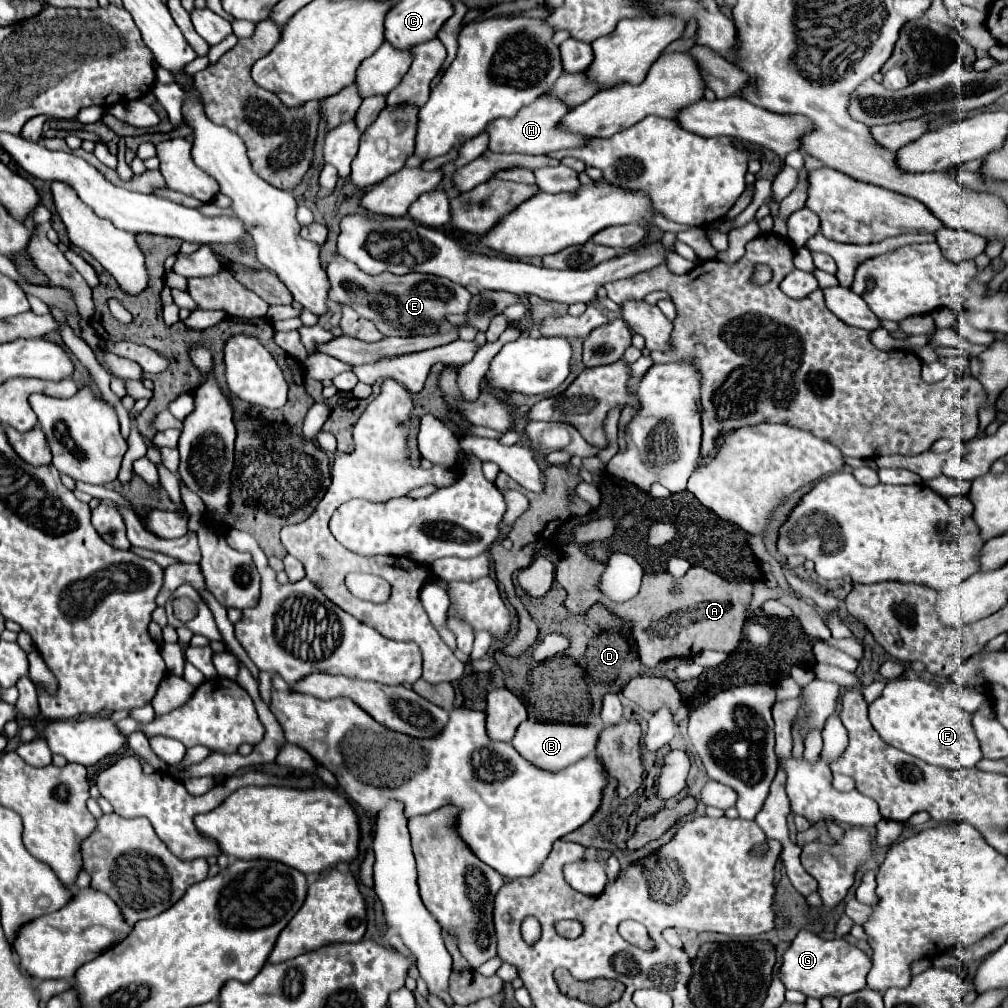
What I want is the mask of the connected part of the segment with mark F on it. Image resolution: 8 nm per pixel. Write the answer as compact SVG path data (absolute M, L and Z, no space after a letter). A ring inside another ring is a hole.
M893 679L879 699L869 705L869 719L875 731L893 747L915 755L943 769L975 767L981 761L981 747L971 725L971 713L949 705L941 691L921 679Z

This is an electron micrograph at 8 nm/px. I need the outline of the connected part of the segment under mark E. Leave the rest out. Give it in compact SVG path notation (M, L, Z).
M337 257L327 265L327 277L331 283L329 301L353 307L359 315L373 321L385 337L413 337L439 333L437 323L443 321L447 315L465 313L473 297L467 287L439 275L393 275L387 271L379 275L367 275L355 263L343 257Z

